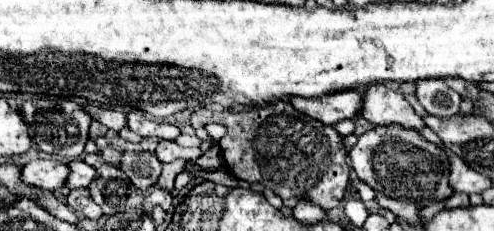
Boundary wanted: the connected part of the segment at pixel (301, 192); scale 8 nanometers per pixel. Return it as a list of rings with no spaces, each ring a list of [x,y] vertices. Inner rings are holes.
[[[278,101],[276,105],[268,107],[252,107],[252,109],[220,111],[220,113],[198,109],[192,115],[192,125],[202,127],[206,123],[220,123],[228,129],[226,137],[220,141],[222,157],[226,161],[228,171],[238,179],[244,179],[248,183],[260,183],[266,189],[272,189],[276,195],[282,197],[286,207],[294,207],[298,199],[310,199],[314,205],[320,205],[324,211],[328,211],[332,207],[338,207],[340,201],[344,199],[350,183],[350,167],[346,163],[346,149],[342,145],[342,137],[336,133],[334,127],[324,125],[296,111],[290,101]]]

